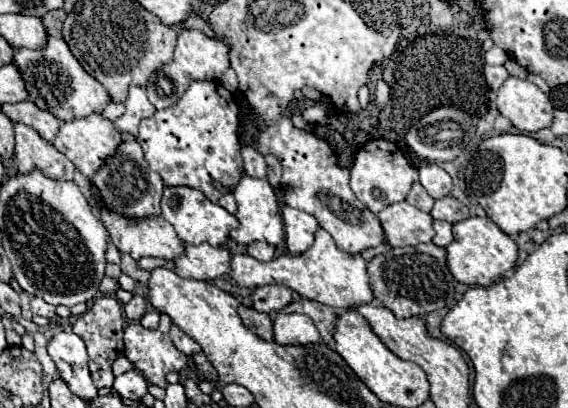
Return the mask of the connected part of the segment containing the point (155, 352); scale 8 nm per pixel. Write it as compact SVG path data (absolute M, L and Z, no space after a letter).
M162 315L160 317L160 325L156 331L150 331L150 329L144 329L140 323L130 323L126 329L124 329L124 355L134 363L134 367L152 383L152 385L158 385L158 387L166 387L166 373L170 371L180 371L186 363L188 363L188 357L184 353L180 353L172 341L170 341L170 317L168 315Z

